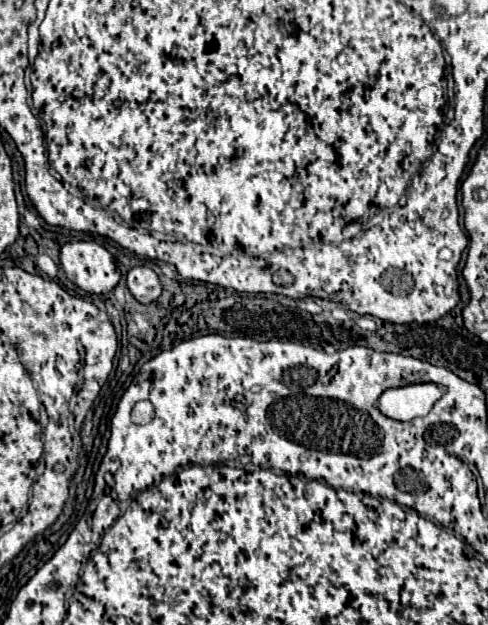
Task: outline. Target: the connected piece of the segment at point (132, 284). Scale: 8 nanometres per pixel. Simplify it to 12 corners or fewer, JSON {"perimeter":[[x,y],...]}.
{"perimeter":[[148,266],[128,272],[128,290],[142,304],[162,294],[158,274]]}

